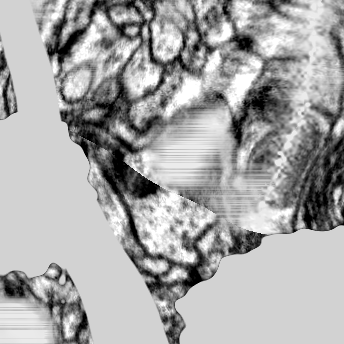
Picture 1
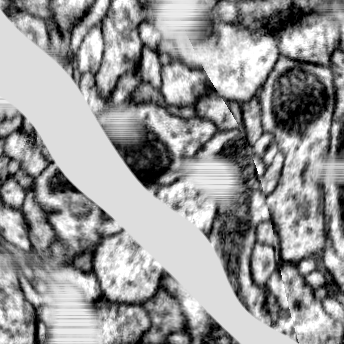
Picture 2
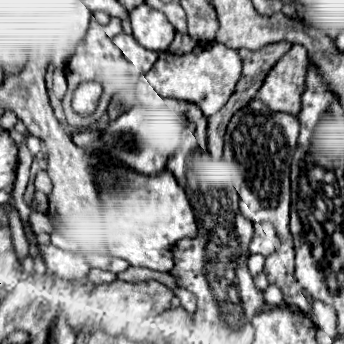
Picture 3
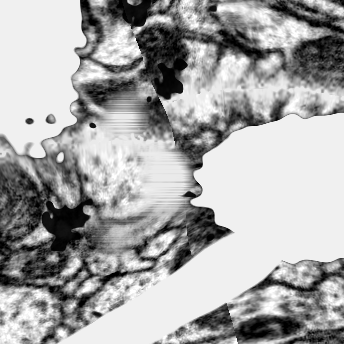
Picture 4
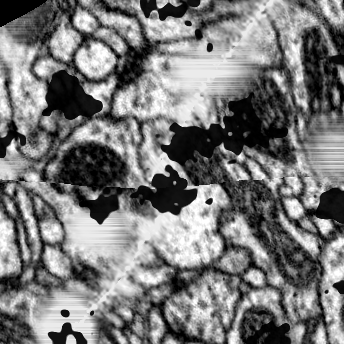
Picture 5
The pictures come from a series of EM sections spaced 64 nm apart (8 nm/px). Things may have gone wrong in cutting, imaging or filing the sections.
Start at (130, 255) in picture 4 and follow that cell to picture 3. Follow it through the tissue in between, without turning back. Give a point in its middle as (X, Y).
(262, 243)

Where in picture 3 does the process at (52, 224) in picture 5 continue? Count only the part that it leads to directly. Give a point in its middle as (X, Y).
(43, 182)

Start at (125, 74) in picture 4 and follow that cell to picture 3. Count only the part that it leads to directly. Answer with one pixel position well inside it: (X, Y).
(133, 138)

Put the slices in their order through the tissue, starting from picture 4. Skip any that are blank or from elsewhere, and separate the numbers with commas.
4, 2, 5, 3, 1

